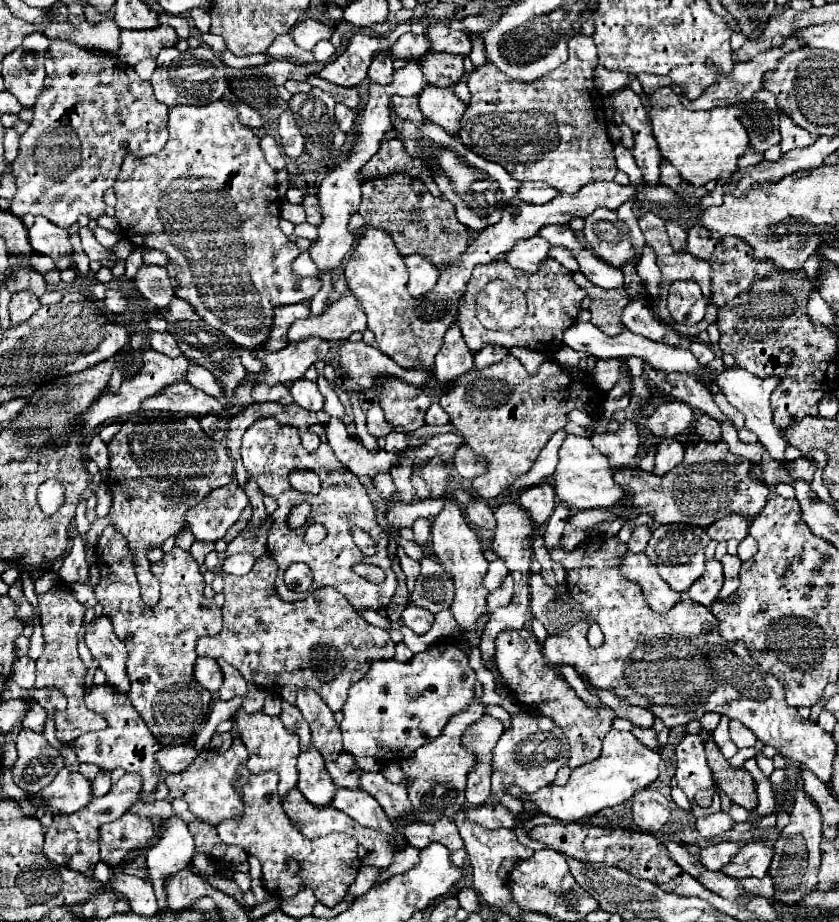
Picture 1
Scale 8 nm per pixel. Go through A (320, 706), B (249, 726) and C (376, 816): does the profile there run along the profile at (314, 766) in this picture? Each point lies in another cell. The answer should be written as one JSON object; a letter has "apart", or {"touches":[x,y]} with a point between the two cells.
{"A":{"touches":[318,750]},"B":{"touches":[297,767]},"C":{"touches":[332,796]}}

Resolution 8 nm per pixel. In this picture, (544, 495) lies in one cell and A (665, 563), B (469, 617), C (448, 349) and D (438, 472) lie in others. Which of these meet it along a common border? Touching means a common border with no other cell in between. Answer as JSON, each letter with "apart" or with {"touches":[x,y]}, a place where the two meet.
{"A":"apart","B":"apart","C":"apart","D":"apart"}

